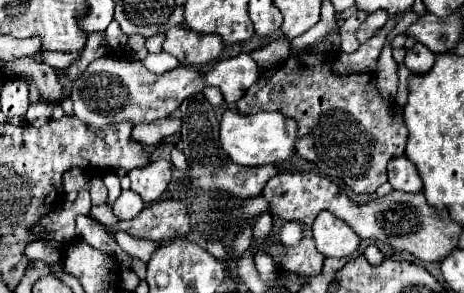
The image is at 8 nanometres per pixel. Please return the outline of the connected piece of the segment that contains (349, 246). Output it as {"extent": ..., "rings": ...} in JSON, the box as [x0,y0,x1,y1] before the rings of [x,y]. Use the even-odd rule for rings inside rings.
{"extent":[313,210,359,258],"rings":[[[327,210],[319,212],[313,222],[313,238],[323,256],[343,258],[359,248],[359,236],[355,236],[351,226]]]}

